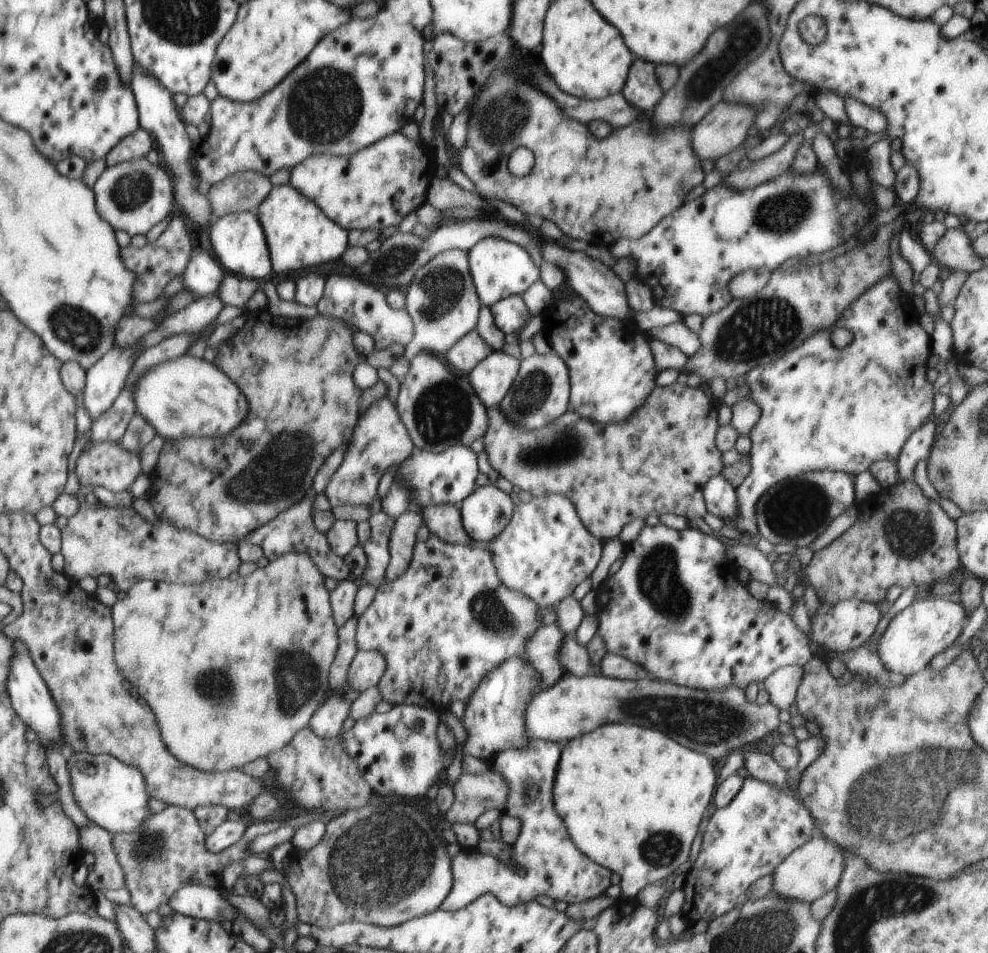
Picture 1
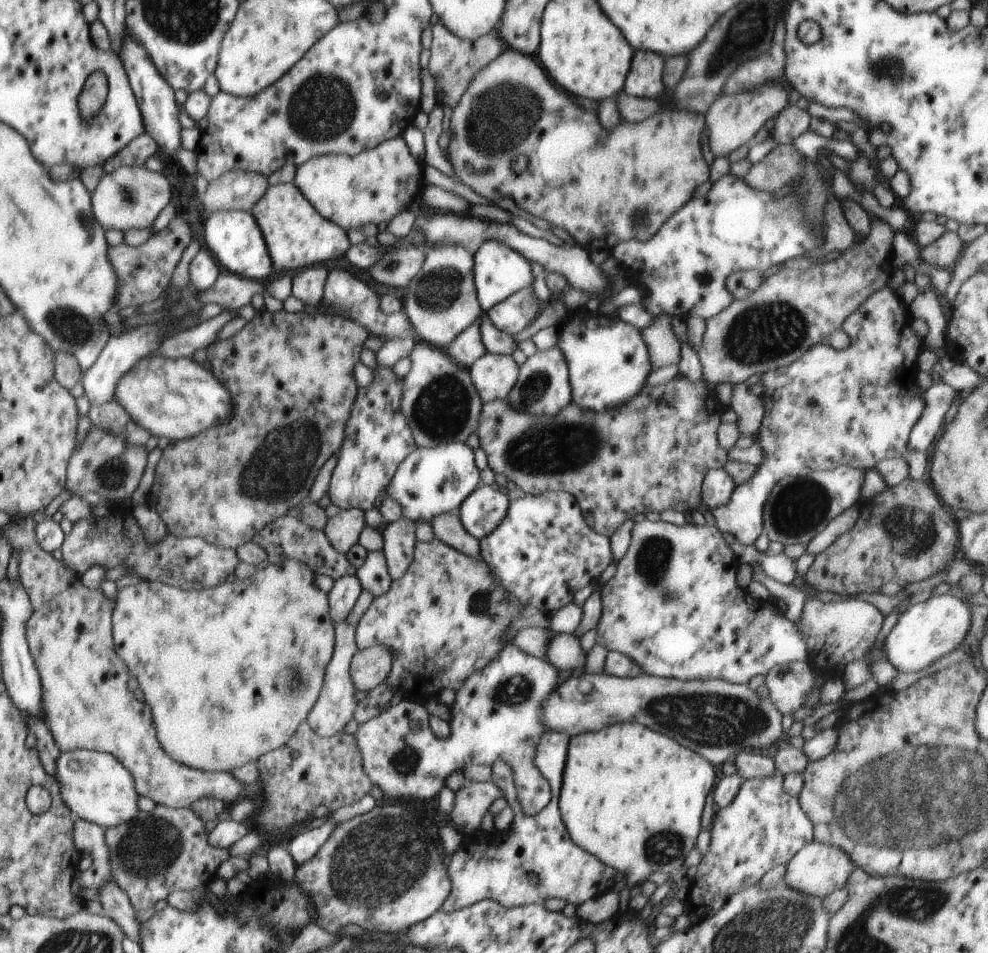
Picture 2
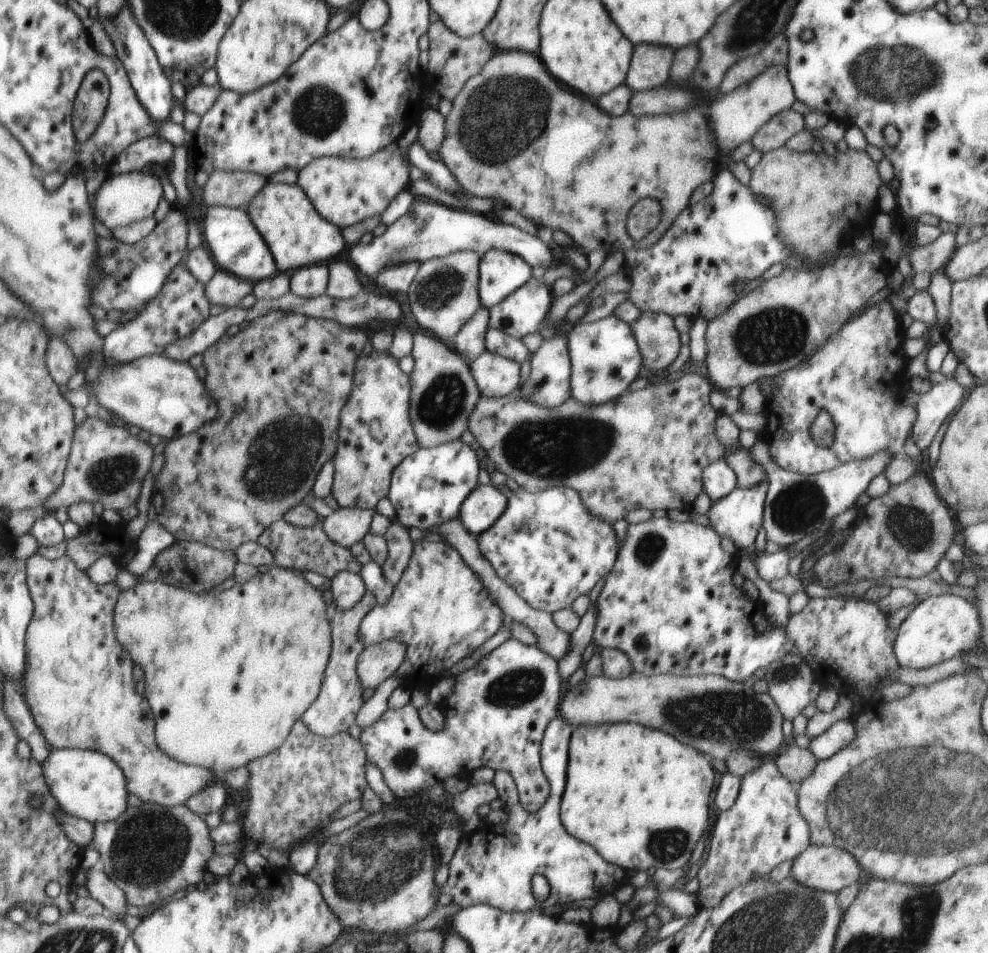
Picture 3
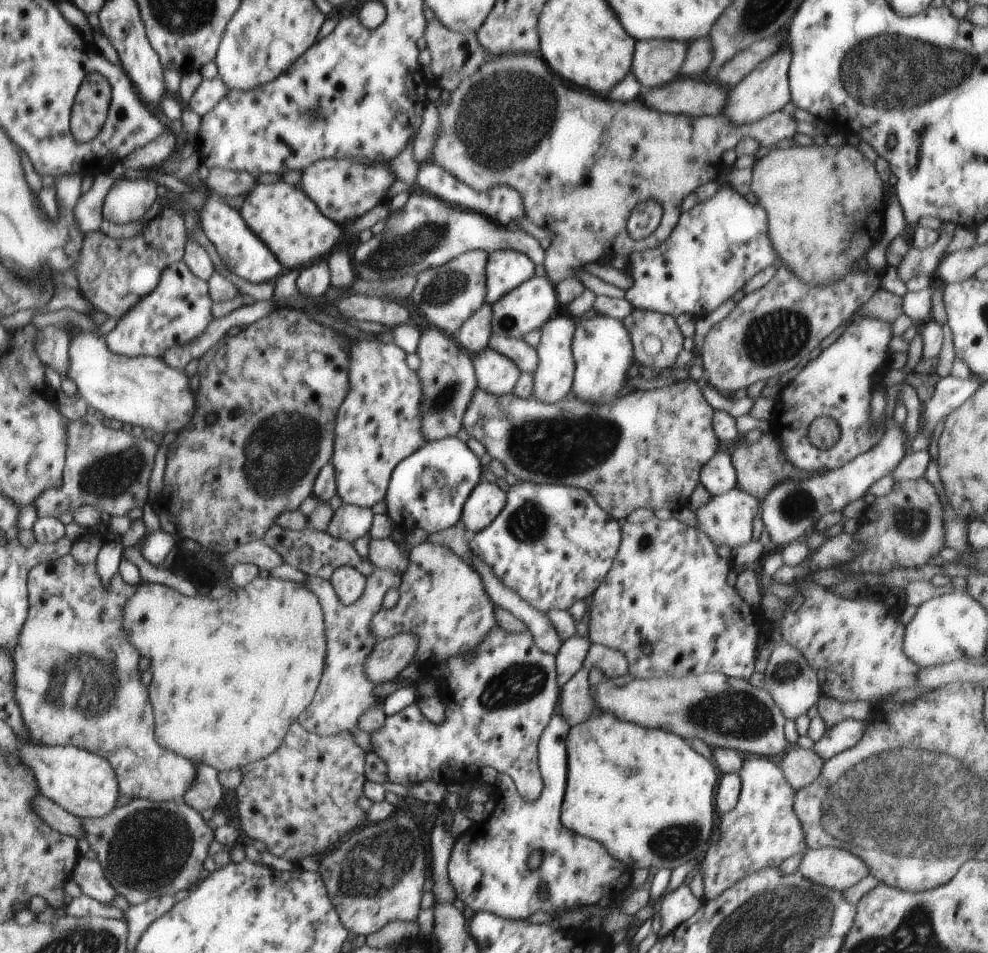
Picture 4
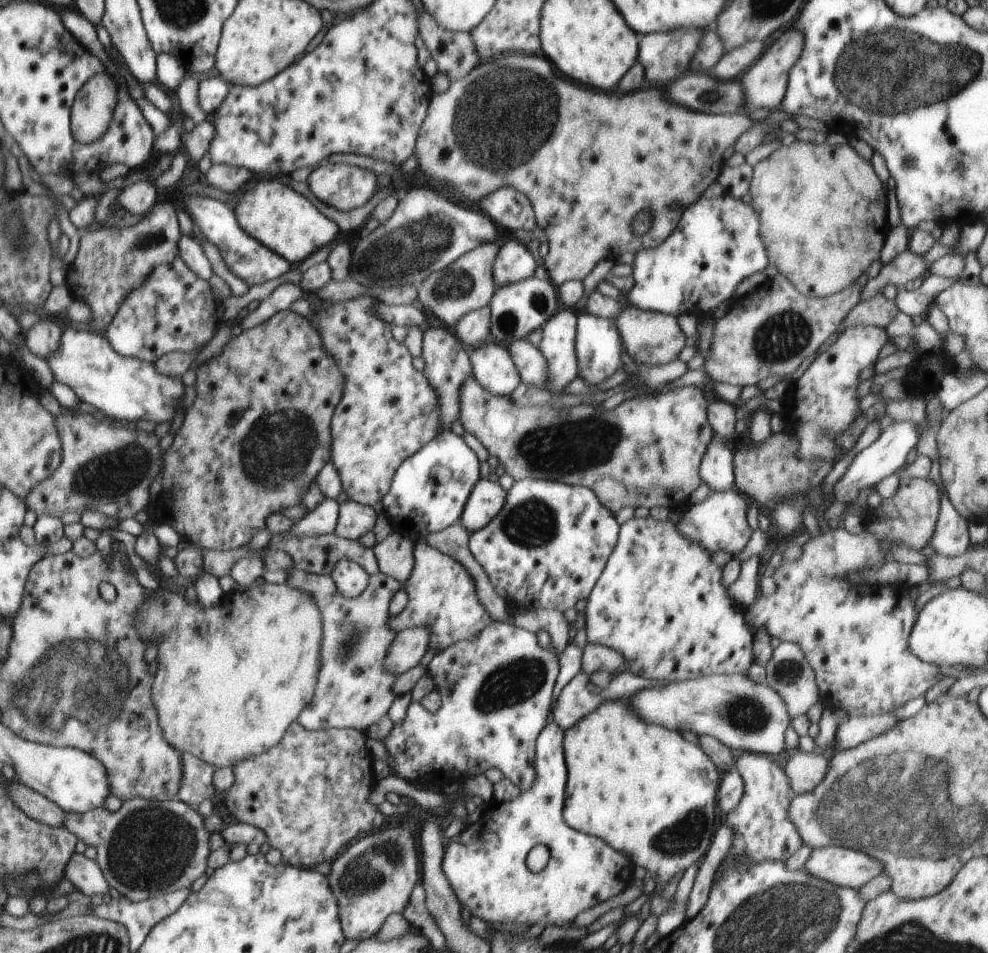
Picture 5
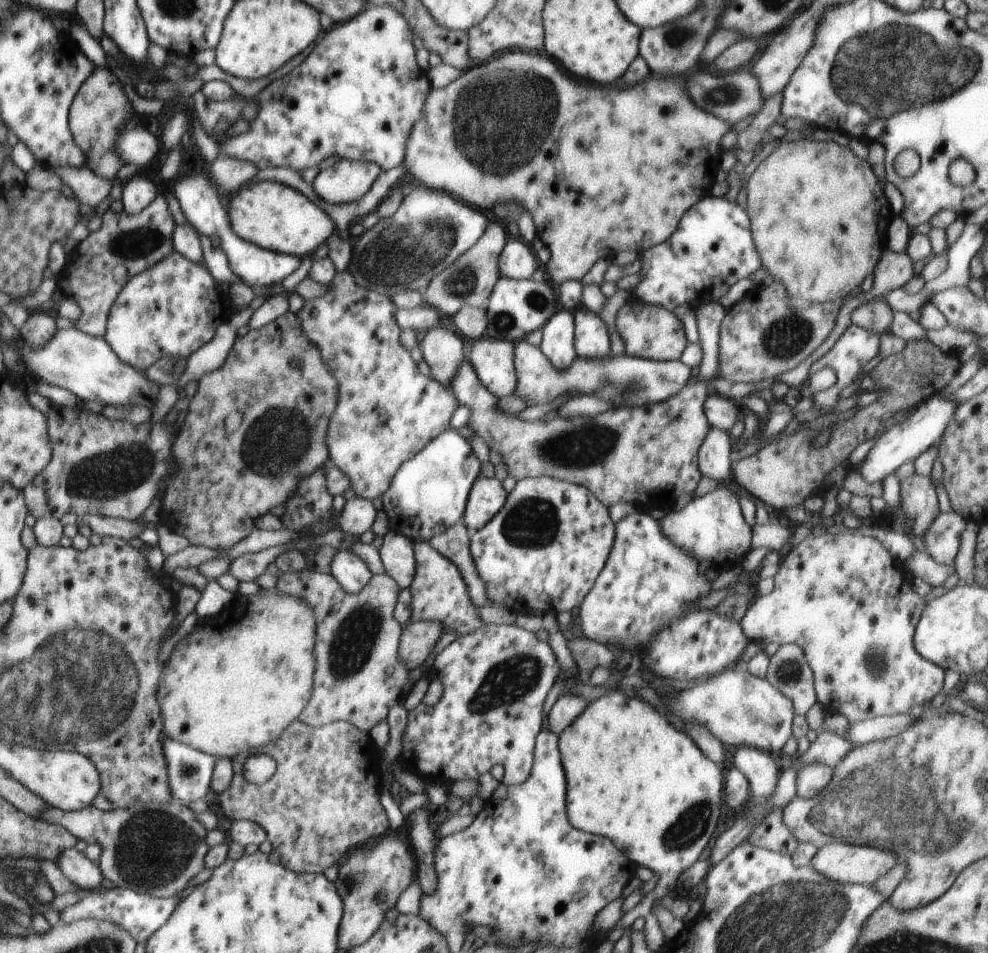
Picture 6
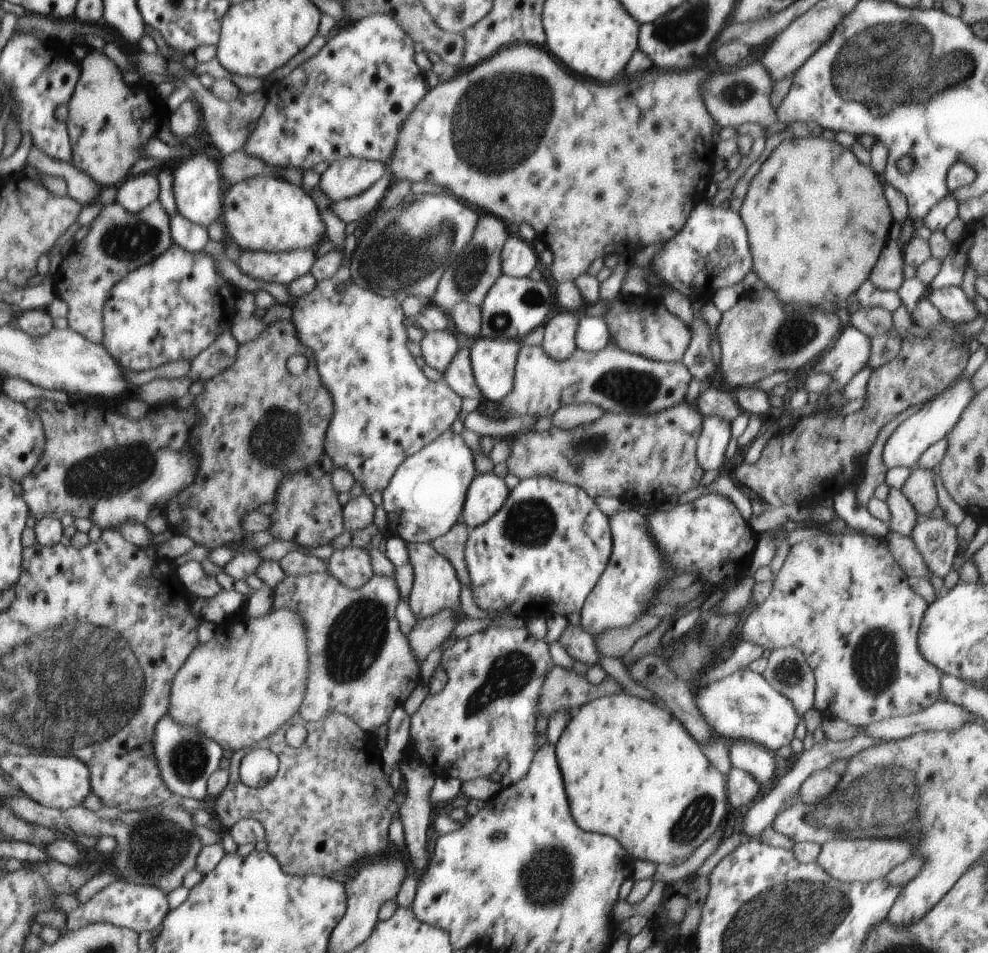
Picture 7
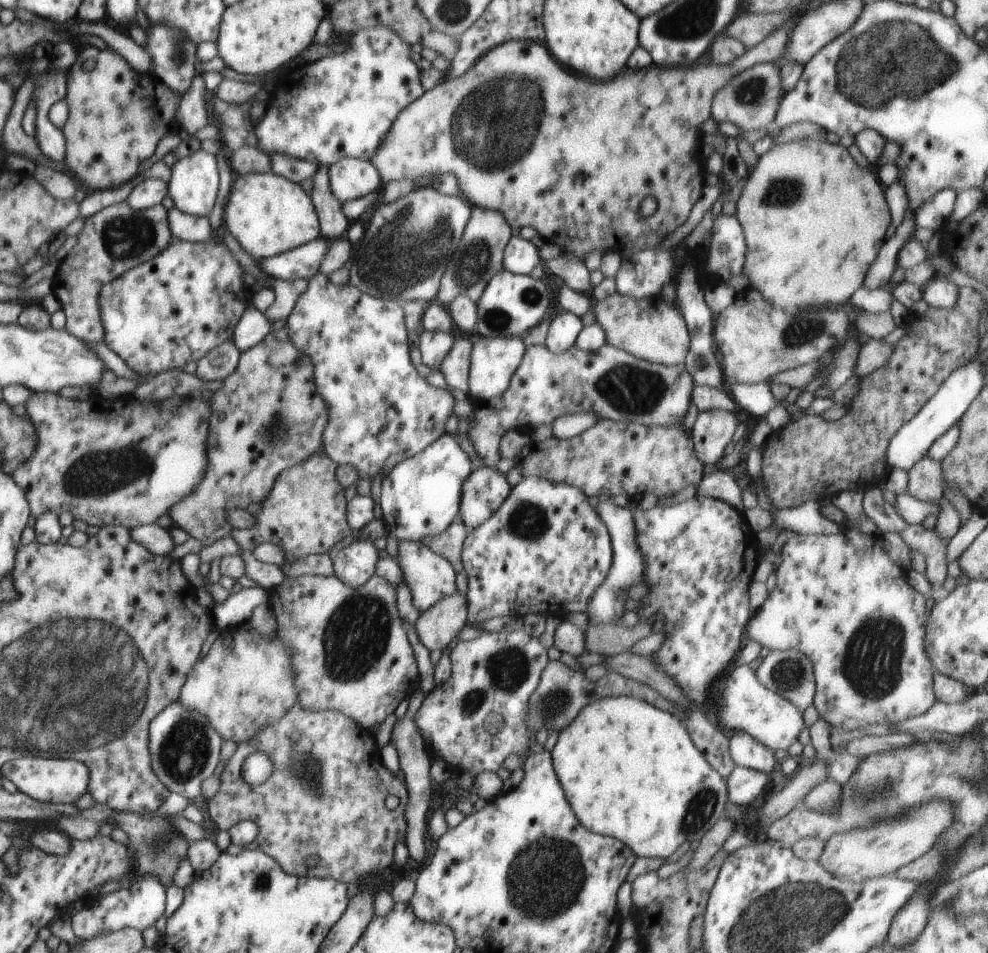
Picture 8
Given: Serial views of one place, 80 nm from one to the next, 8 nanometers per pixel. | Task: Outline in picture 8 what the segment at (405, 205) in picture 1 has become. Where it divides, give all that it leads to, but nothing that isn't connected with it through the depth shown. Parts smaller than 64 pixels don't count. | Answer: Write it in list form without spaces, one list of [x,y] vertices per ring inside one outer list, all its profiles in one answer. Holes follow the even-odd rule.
[[[344,157],[328,169],[329,187],[341,203],[361,199],[382,185],[379,170],[369,160]]]

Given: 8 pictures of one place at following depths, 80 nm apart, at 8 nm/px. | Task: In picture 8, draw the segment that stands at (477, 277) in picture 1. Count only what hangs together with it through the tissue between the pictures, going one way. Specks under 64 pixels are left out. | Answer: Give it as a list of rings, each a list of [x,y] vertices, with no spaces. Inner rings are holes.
[[[512,236],[503,254],[503,268],[517,275],[529,275],[542,262],[539,248],[522,236]]]

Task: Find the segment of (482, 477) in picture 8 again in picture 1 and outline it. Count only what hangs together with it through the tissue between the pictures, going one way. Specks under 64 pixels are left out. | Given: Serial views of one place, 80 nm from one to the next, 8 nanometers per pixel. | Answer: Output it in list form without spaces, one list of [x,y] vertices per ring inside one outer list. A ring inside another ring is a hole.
[[[494,482],[482,487],[476,486],[474,492],[459,506],[465,531],[474,542],[485,546],[507,527],[514,510],[513,505],[510,495],[496,487]]]

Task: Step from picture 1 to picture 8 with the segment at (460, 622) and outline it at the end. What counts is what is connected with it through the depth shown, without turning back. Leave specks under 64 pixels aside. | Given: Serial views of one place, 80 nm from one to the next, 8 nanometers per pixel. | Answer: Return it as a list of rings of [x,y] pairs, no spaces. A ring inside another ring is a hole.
[[[398,541],[395,560],[400,565],[405,583],[411,590],[414,606],[422,613],[434,606],[440,599],[458,591],[456,588],[456,572],[452,564],[418,541]]]

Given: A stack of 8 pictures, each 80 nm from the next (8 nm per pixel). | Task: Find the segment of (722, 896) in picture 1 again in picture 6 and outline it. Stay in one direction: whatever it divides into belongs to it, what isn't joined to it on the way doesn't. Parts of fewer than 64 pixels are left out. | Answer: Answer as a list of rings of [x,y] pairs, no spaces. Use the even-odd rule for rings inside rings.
[[[740,745],[732,758],[736,767],[748,779],[750,795],[744,811],[754,803],[767,801],[778,782],[778,768],[770,753],[753,746]],[[782,809],[766,815],[760,826],[752,832],[746,841],[785,855],[791,855],[800,842],[791,830],[782,822]]]

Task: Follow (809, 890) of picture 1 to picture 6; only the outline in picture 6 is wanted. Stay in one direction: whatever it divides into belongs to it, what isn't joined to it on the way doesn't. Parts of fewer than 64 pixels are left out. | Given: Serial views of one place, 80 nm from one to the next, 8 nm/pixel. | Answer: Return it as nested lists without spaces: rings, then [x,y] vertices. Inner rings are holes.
[[[832,841],[822,845],[811,860],[811,865],[830,880],[858,885],[874,884],[896,864],[898,864],[897,856],[888,849],[872,845],[852,845],[843,841]]]

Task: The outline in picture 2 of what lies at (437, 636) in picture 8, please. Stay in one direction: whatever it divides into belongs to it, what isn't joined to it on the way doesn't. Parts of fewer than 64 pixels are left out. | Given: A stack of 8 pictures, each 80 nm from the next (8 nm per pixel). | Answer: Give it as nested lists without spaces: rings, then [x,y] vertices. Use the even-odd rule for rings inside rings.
[[[375,644],[358,650],[349,671],[358,689],[368,692],[386,682],[392,665],[393,652],[386,645]]]

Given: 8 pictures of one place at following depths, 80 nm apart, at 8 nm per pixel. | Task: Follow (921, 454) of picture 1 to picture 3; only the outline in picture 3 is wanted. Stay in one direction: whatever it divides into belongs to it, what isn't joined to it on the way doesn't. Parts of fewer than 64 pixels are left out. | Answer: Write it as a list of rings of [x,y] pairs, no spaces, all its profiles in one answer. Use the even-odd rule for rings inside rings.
[[[956,379],[931,386],[926,394],[914,394],[909,390],[906,400],[914,400],[917,417],[913,424],[912,437],[922,451],[932,444],[936,432],[948,416],[956,412],[967,396],[966,390]]]

